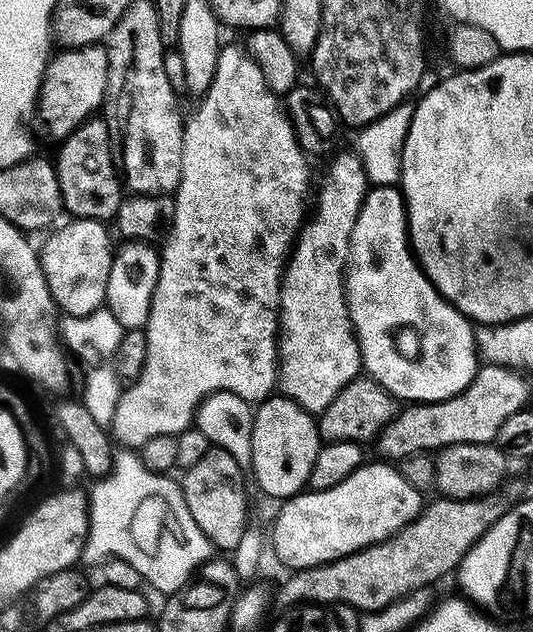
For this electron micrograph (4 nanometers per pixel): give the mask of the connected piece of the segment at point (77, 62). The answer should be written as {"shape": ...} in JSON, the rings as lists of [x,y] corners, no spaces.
{"shape":[[[98,44],[80,46],[77,50],[62,49],[57,53],[50,57],[49,64],[45,67],[35,118],[41,121],[47,137],[64,140],[76,126],[102,109],[109,79],[109,52],[104,45]]]}

